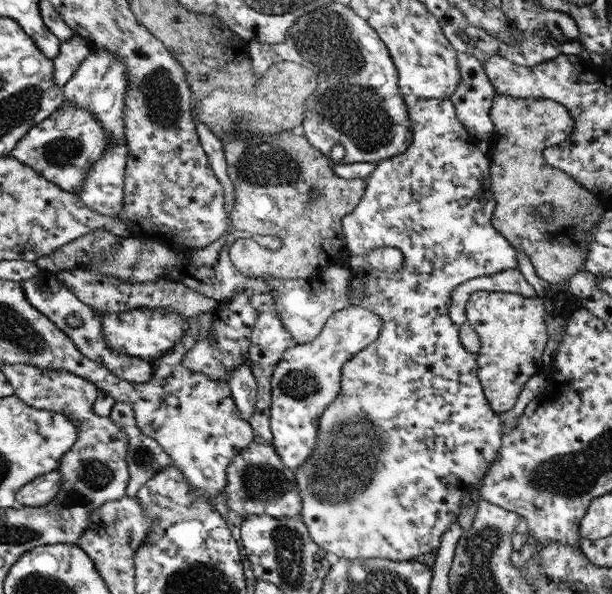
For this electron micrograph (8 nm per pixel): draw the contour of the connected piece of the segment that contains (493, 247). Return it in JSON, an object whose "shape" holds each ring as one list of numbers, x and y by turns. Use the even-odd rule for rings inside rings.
{"shape":[[418,98,411,111,412,138,411,146,404,154,396,155,377,162,374,173,365,182,367,183,365,194,358,205,342,221,343,232,347,237,347,249,352,256,366,256,370,252,380,248,394,247,404,252,407,261,404,262,404,271,398,275,389,275,366,270,355,272,358,279,366,281,361,299,352,290,348,292,348,302,353,307,367,308,369,311,379,313,383,325,379,337,364,350,355,353,355,357,344,365,343,389,339,391,339,397,330,403,323,411,319,419,318,446,314,454,306,463,295,472,295,487,302,500,300,517,307,525,311,538,327,553,336,553,339,558,382,558,396,561,414,560,419,555,430,553,440,547,442,536,449,527,458,520,461,510,461,501,468,490,474,489,479,479,487,473,488,468,496,461,502,445,504,425,501,415,497,414,488,403,478,380,477,354,470,353,462,345,459,325,450,319,449,304,451,294,455,287,468,282,476,277,494,275,504,269,516,269,519,267,517,252,512,244,492,225,491,217,496,202,491,189,491,177,489,174,488,158,479,150,478,140,472,137,466,128,460,123,456,115,454,104,446,99,422,99]]}

